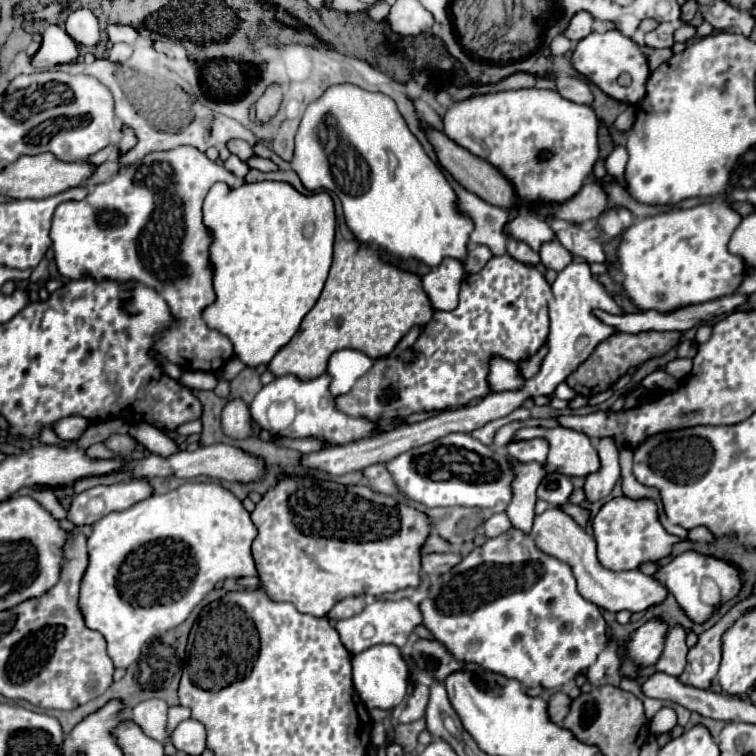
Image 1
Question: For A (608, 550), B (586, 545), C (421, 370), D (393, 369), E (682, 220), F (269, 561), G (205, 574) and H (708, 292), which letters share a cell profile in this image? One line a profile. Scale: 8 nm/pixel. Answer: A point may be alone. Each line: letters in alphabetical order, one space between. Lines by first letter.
A
B
C D
E H
F
G

